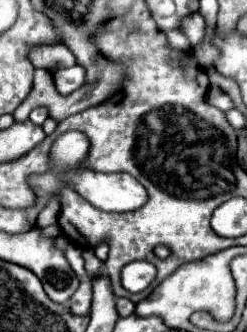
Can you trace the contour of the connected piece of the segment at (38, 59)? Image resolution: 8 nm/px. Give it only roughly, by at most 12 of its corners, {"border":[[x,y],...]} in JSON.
{"border":[[61,43],[37,47],[33,65],[47,71],[75,65],[75,55]]}

